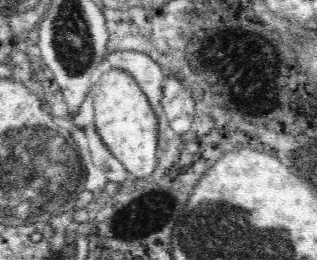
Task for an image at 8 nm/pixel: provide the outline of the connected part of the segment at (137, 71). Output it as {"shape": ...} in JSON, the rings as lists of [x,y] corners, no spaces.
{"shape":[[[114,51],[106,57],[107,61],[111,64],[112,68],[125,70],[125,72],[131,74],[137,84],[141,86],[141,90],[145,92],[153,112],[157,114],[157,120],[159,120],[159,129],[157,129],[157,159],[163,155],[165,147],[167,147],[167,141],[169,138],[165,137],[163,131],[168,124],[168,119],[163,113],[161,107],[161,96],[163,82],[166,80],[165,69],[161,67],[161,64],[157,64],[157,61],[149,57],[149,54],[145,52],[137,51]]]}

